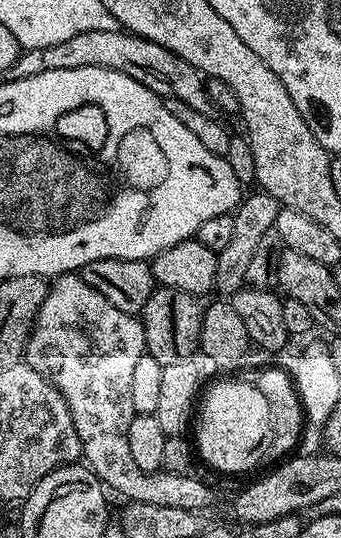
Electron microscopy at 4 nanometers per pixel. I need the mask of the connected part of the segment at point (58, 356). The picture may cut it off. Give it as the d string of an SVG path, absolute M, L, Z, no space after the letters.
M67 274L65 276L53 277L52 283L46 289L46 297L40 306L40 310L34 319L34 329L30 331L30 337L26 343L25 363L31 364L38 373L46 380L51 380L56 386L56 390L60 390L60 394L64 398L64 402L68 402L68 410L72 414L72 422L76 426L76 434L80 438L80 446L82 447L81 459L88 465L90 471L97 474L99 480L111 493L119 492L125 499L130 502L148 502L152 506L180 506L180 510L206 510L210 504L210 488L202 480L197 480L191 474L183 474L181 472L168 472L159 470L157 472L145 472L140 470L140 466L136 466L136 461L132 458L132 450L128 450L128 426L132 422L132 418L136 415L132 406L132 373L136 367L136 361L146 352L146 339L144 338L144 330L142 329L141 319L137 315L125 312L124 310L116 310L116 306L112 306L112 302L108 302L108 298L104 298L104 294L100 294L96 290L92 290L92 286L88 286L88 282L84 282L84 278L80 274Z

